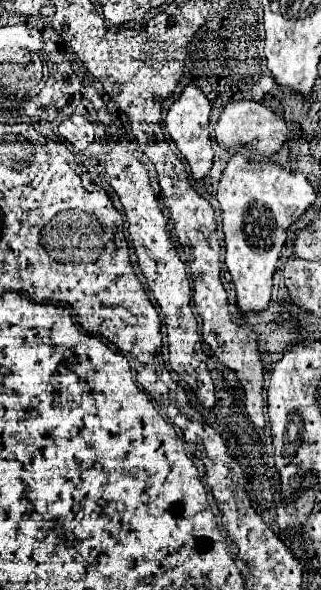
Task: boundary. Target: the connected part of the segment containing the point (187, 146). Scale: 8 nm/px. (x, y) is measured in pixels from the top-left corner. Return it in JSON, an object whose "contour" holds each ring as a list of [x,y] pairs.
{"contour":[[[189,84],[179,98],[171,104],[167,116],[165,116],[165,126],[169,130],[171,140],[177,144],[179,152],[185,156],[189,162],[193,178],[205,178],[207,172],[211,170],[213,162],[213,146],[211,146],[211,136],[209,136],[209,112],[211,112],[211,102],[209,98],[193,84]]]}

